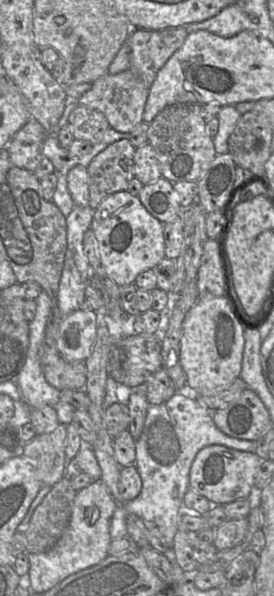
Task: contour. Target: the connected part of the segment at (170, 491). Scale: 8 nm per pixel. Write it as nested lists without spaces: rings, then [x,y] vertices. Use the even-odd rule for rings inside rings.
[[[176,393],[162,404],[150,405],[140,436],[135,439],[134,466],[142,479],[142,490],[137,498],[120,504],[127,514],[155,523],[166,541],[166,553],[173,561],[172,544],[180,529],[183,499],[190,488],[189,473],[200,450],[210,445],[223,445],[244,452],[255,452],[256,441],[241,440],[223,433],[214,423],[212,411],[198,399]]]

